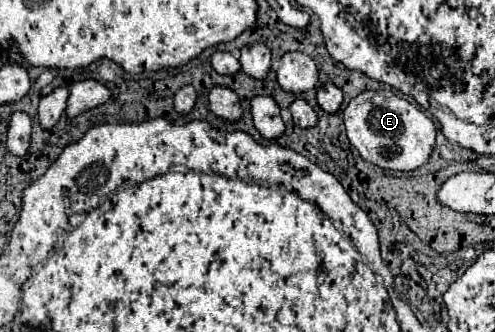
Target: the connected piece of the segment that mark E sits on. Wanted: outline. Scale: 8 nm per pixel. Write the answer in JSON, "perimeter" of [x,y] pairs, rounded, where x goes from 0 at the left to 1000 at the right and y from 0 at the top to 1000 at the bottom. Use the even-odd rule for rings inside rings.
{"perimeter":[[[790,271],[729,277],[693,331],[693,367],[701,416],[721,446],[729,476],[774,512],[838,512],[863,494],[879,440],[875,361],[863,355],[859,337],[830,313],[822,295],[810,295]]]}

